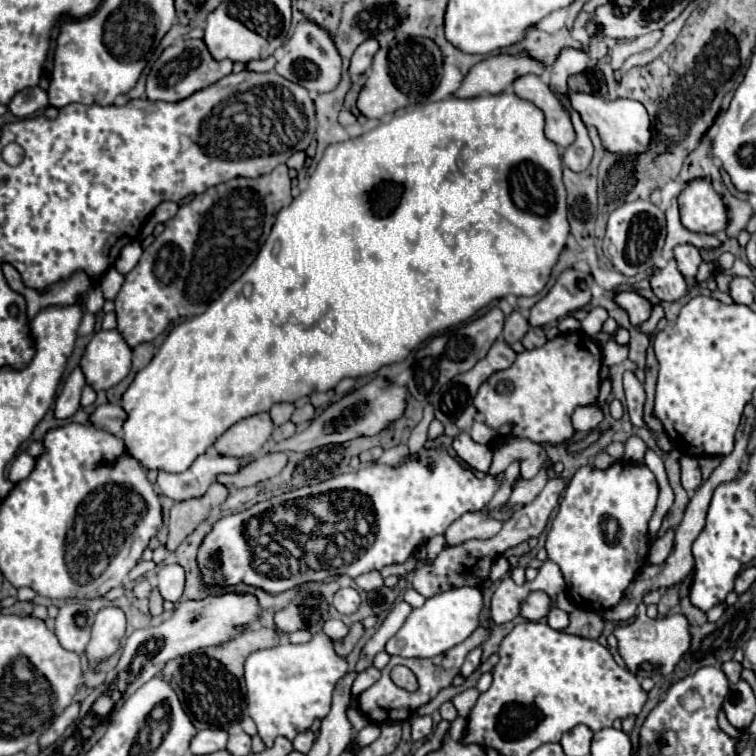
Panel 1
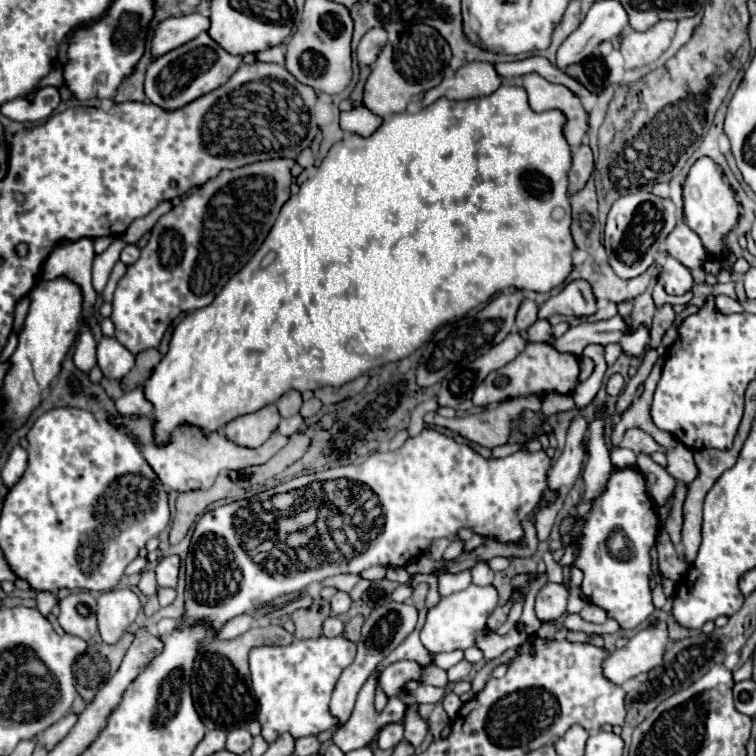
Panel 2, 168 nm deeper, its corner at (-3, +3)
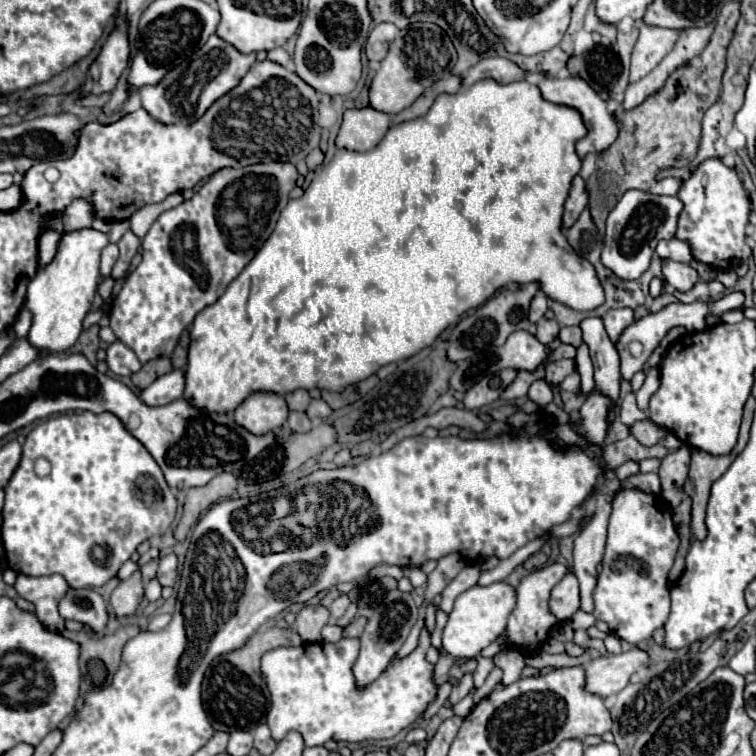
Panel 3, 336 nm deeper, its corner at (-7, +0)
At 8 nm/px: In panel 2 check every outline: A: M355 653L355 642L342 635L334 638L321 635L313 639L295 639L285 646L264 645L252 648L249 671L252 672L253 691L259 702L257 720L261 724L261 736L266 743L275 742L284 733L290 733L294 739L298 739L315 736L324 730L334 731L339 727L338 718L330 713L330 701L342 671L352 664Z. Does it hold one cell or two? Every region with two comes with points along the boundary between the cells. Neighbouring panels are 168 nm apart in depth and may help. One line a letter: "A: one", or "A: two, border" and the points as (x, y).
A: one

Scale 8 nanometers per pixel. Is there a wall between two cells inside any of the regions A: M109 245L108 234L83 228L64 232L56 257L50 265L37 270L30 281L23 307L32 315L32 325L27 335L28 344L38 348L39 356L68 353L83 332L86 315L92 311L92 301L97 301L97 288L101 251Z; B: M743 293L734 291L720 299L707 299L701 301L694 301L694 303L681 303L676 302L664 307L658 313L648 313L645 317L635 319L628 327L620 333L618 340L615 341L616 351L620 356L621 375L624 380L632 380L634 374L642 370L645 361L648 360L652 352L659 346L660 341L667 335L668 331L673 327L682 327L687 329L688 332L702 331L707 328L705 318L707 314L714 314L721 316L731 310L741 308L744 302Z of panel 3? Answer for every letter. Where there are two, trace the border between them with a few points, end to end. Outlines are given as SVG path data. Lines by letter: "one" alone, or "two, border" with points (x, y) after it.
A: one
B: one

